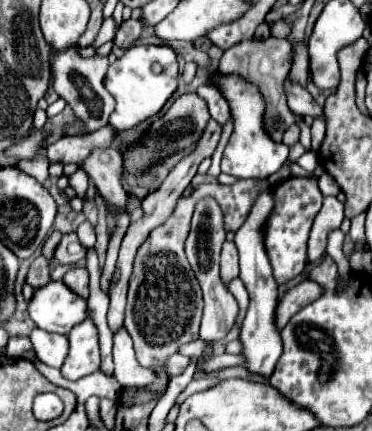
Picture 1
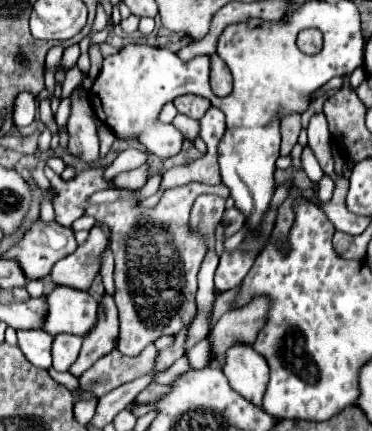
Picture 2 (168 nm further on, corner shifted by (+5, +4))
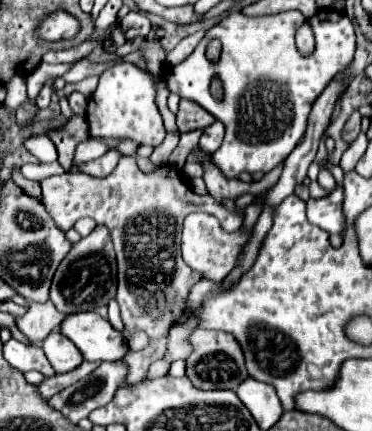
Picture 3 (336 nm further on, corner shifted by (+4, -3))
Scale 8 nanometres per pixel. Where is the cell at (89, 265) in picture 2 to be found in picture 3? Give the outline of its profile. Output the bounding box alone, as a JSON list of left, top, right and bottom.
[51,225,117,315]

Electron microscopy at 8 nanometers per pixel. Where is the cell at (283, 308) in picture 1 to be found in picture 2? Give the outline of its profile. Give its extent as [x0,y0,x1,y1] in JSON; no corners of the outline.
[212,296,270,366]

